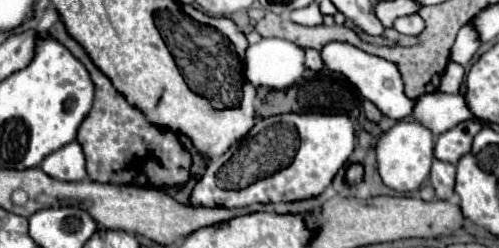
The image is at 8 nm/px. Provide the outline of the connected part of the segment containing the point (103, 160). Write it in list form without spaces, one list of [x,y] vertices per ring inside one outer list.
[[[57,22],[49,34],[59,40],[91,74],[91,80],[95,84],[95,102],[93,108],[83,120],[79,128],[77,142],[83,148],[83,154],[87,158],[87,176],[93,182],[113,182],[113,184],[133,184],[137,180],[137,186],[173,186],[183,184],[189,180],[189,166],[191,156],[189,152],[179,144],[177,134],[173,130],[163,130],[147,122],[147,118],[133,108],[125,96],[121,96],[111,80],[91,62],[91,58],[85,54],[85,50],[67,34],[65,26]]]

